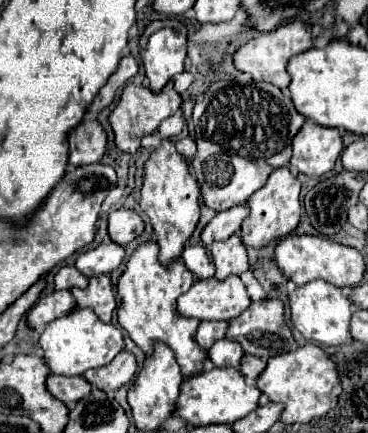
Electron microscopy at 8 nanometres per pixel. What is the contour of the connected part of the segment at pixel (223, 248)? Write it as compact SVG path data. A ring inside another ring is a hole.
M239 234L229 236L223 242L215 242L211 244L211 256L215 262L215 278L223 280L231 274L243 274L245 270L249 270L249 262L247 262L247 250L239 238Z

